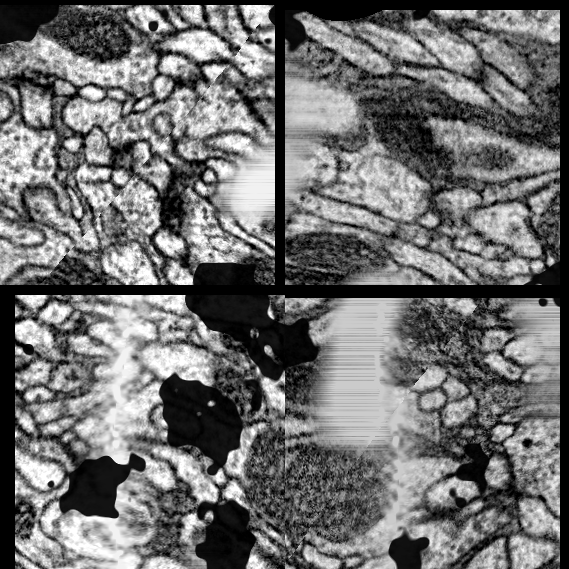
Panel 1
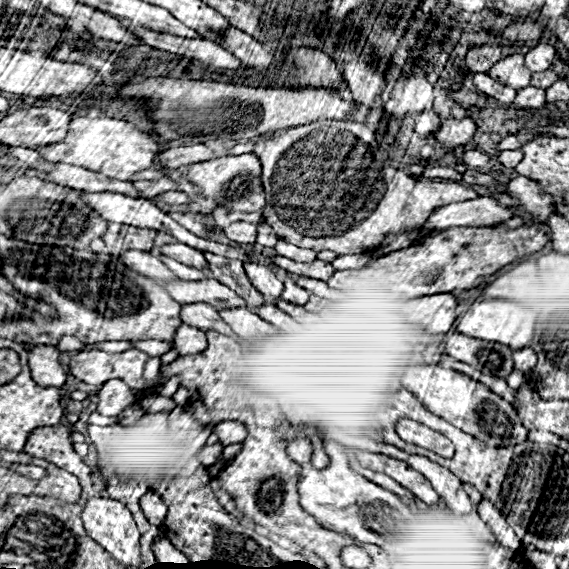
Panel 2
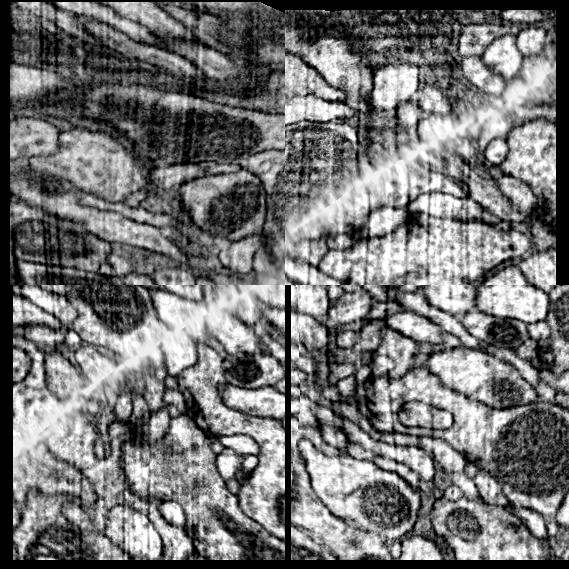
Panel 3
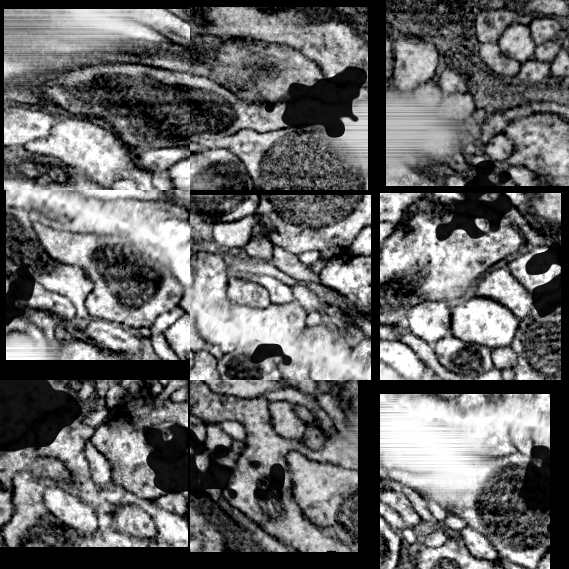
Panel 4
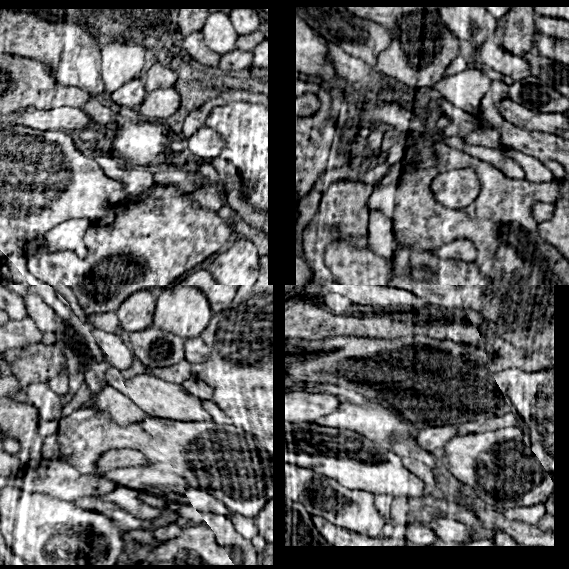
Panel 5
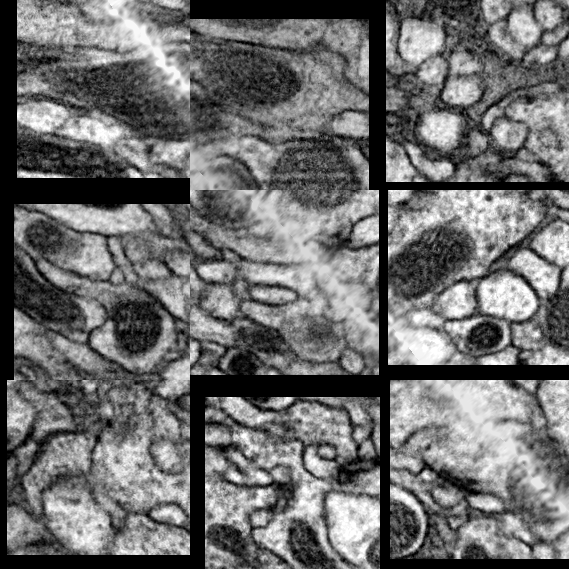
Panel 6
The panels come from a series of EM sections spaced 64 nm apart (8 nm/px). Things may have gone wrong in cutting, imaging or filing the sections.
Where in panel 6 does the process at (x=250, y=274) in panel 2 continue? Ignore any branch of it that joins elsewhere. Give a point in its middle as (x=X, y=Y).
(x=274, y=297)

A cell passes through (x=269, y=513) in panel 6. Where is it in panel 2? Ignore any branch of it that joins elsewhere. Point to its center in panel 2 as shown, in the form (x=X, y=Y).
(x=211, y=455)

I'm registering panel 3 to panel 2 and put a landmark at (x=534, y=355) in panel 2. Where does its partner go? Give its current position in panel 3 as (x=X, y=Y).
(x=549, y=331)

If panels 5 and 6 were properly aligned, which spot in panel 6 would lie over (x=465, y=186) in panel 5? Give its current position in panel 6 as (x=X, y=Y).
(x=177, y=454)

